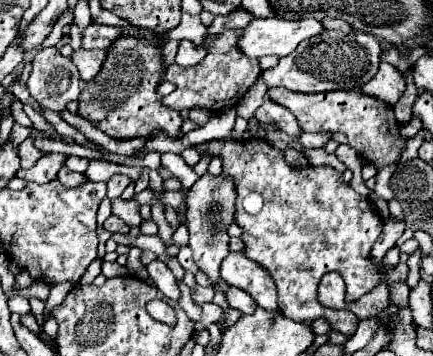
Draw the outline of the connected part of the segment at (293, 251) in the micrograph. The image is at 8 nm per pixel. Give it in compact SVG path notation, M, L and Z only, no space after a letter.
M263 139L211 141L199 145L199 149L221 155L223 173L235 179L237 225L243 229L241 239L245 241L245 255L271 271L279 291L279 311L287 319L301 323L325 319L331 329L345 337L353 337L359 317L347 309L319 307L319 279L329 271L337 271L347 285L347 303L361 299L379 283L393 285L407 281L407 263L389 269L383 263L371 261L371 249L381 235L383 221L369 199L355 193L349 183L341 179L337 169L329 165L293 169L285 163L281 149Z

